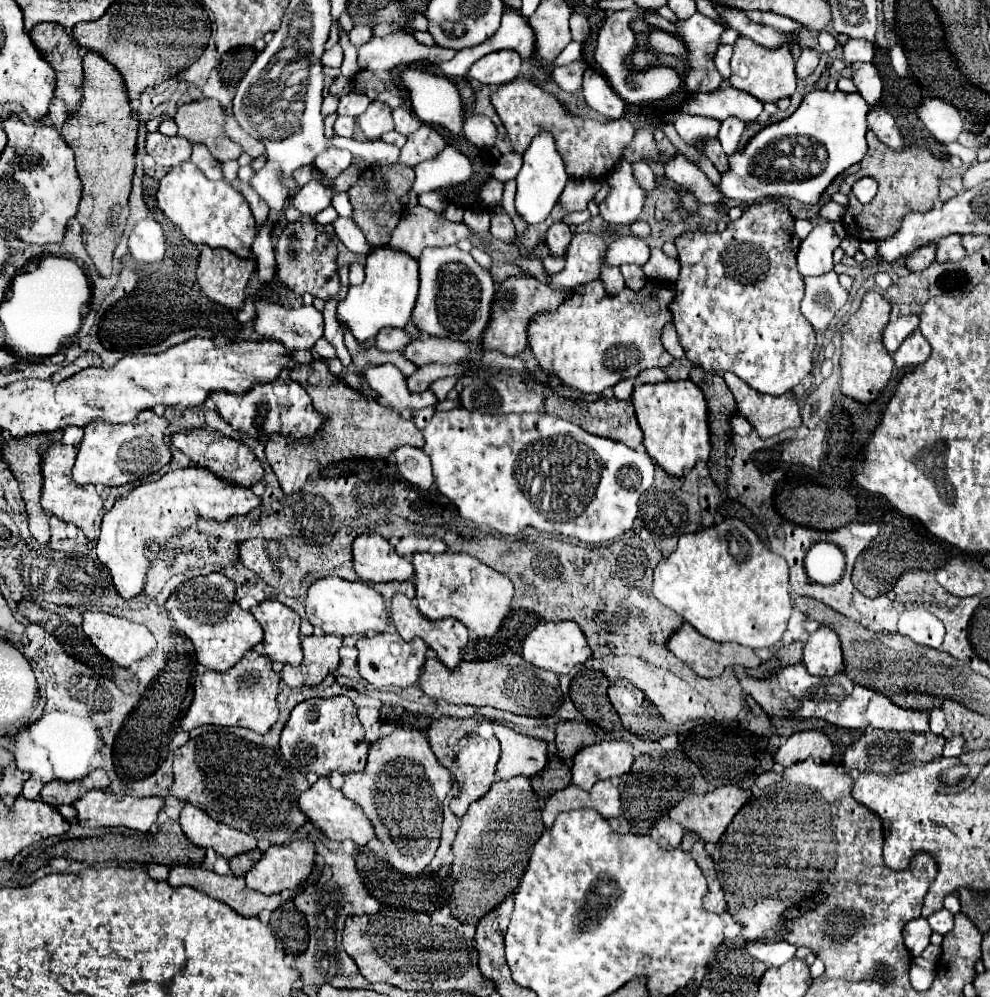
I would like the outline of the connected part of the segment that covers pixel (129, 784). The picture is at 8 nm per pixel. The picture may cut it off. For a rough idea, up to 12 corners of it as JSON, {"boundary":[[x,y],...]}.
{"boundary":[[161,642],[135,672],[139,704],[115,736],[123,794],[167,796],[171,742],[193,696],[195,652]]}

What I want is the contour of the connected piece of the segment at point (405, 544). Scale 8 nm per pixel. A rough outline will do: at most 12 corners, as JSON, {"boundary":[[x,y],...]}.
{"boundary":[[405,536],[397,554],[411,558],[415,552],[445,552],[439,538]]}

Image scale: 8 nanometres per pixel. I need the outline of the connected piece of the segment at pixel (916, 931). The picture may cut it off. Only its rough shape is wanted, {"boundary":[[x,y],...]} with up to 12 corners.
{"boundary":[[921,916],[905,924],[903,940],[915,958],[929,946],[929,922]]}

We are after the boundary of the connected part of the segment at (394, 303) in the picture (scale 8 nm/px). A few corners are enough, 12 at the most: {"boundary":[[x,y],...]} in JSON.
{"boundary":[[371,248],[365,282],[337,308],[359,342],[403,328],[417,298],[417,260]]}

